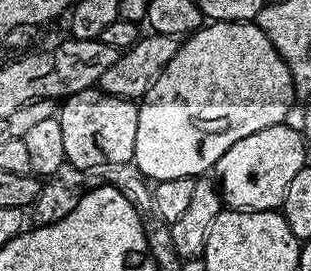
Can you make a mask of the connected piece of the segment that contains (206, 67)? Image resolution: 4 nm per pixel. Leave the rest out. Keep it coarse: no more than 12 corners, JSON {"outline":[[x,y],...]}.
{"outline":[[208,22],[138,104],[133,162],[206,176],[284,122],[289,65],[258,22]]}

